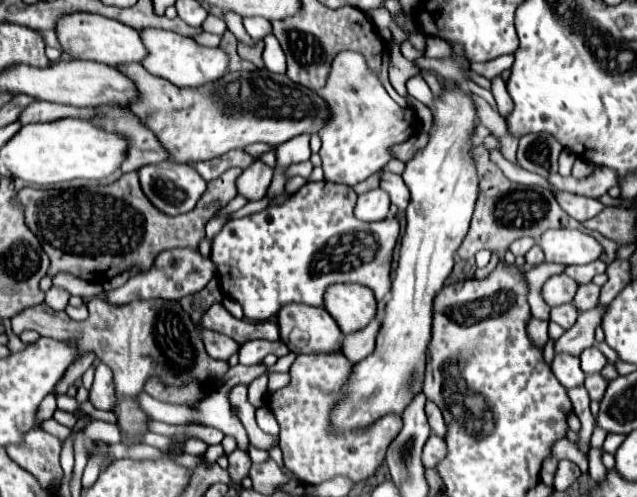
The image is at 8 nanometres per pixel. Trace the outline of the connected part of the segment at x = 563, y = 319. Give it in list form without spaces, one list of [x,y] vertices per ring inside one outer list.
[[[567,304],[567,306],[557,306],[551,310],[551,320],[557,322],[559,326],[563,326],[565,330],[569,330],[575,320],[577,320],[577,310],[573,310],[575,306],[573,304]]]

